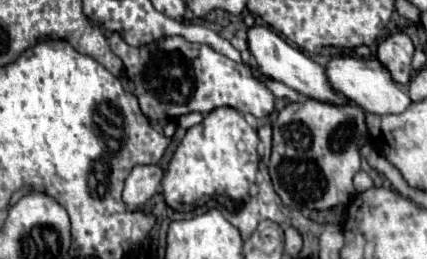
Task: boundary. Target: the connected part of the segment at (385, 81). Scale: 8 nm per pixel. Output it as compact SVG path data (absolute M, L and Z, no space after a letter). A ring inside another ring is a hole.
M353 56L331 58L325 66L325 74L329 86L335 92L343 94L347 100L355 102L357 106L361 106L371 114L397 114L411 104L411 98L391 80L391 74L379 60L363 60Z

